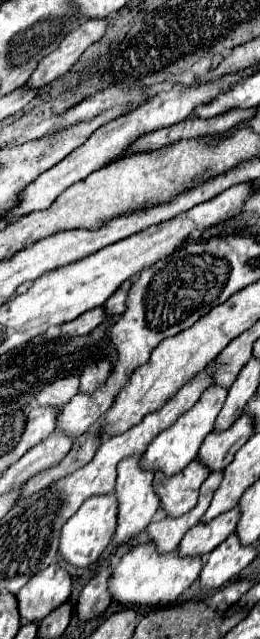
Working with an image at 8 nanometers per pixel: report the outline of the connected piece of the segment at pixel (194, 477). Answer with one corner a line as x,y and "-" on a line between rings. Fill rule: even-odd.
194,459
186,469
172,477
156,473
154,491
160,497
160,505
166,517
180,517
188,513
196,505
198,489
208,475
210,471
198,459

